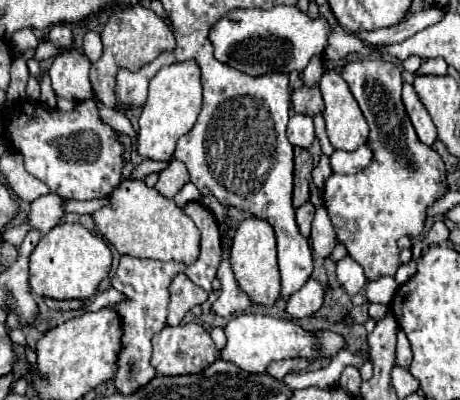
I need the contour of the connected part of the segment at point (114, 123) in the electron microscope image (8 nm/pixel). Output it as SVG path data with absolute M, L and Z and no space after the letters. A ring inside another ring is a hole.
M96 102L96 108L98 108L98 114L100 114L100 120L102 120L102 122L106 122L108 126L112 126L116 132L126 132L128 136L136 138L136 132L134 132L130 120L124 116L122 110L106 108L102 102Z

